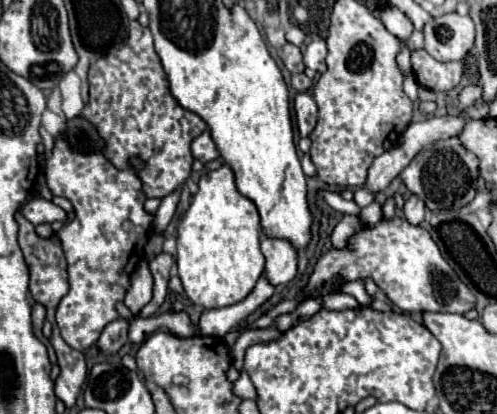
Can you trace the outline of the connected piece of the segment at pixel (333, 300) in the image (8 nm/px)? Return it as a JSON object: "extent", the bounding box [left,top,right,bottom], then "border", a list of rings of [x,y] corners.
{"extent":[324,294,358,310],"border":[[[330,294],[324,296],[324,308],[328,310],[346,310],[346,308],[358,308],[358,300],[350,294]]]}

